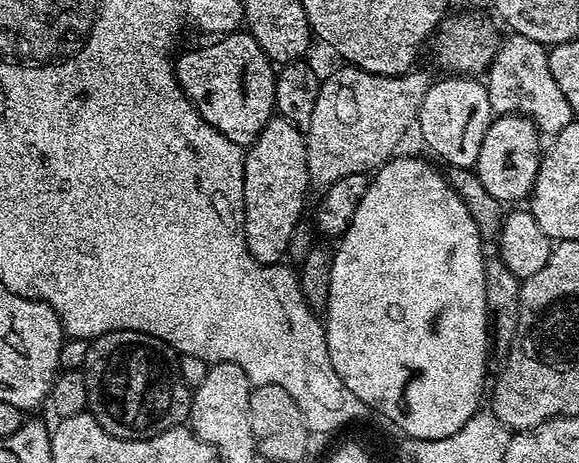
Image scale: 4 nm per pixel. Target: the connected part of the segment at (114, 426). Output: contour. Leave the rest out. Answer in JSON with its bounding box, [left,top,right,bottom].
[85,330,191,440]

